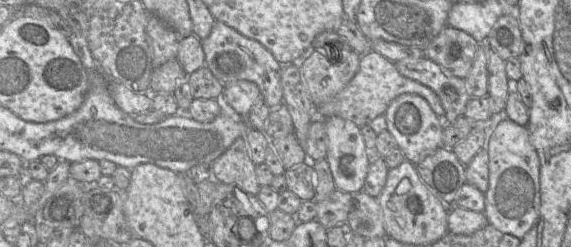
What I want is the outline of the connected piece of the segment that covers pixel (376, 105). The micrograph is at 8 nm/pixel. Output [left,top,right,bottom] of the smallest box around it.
[316,50,445,127]

